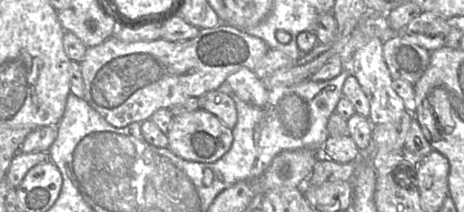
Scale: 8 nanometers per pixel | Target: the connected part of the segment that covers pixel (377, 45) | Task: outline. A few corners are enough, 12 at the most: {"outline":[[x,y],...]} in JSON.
{"outline":[[373,38],[352,57],[352,75],[369,101],[372,126],[407,112],[392,87],[383,42]]}

